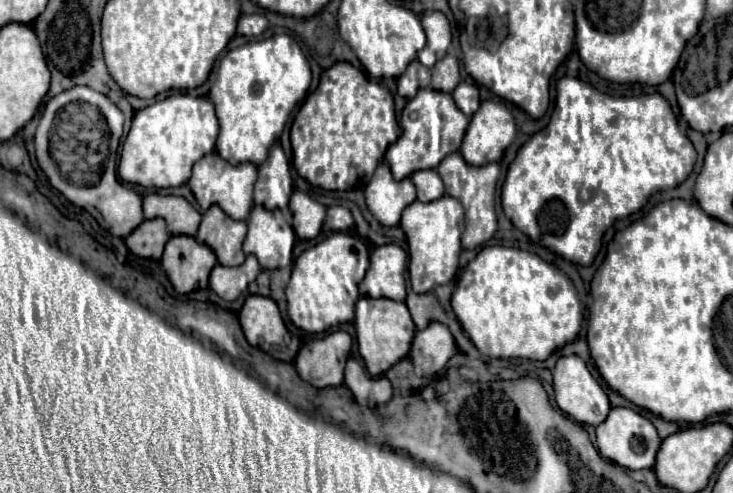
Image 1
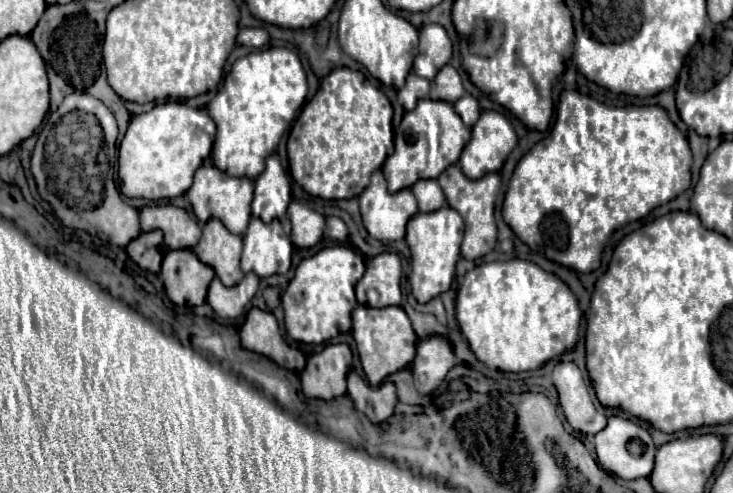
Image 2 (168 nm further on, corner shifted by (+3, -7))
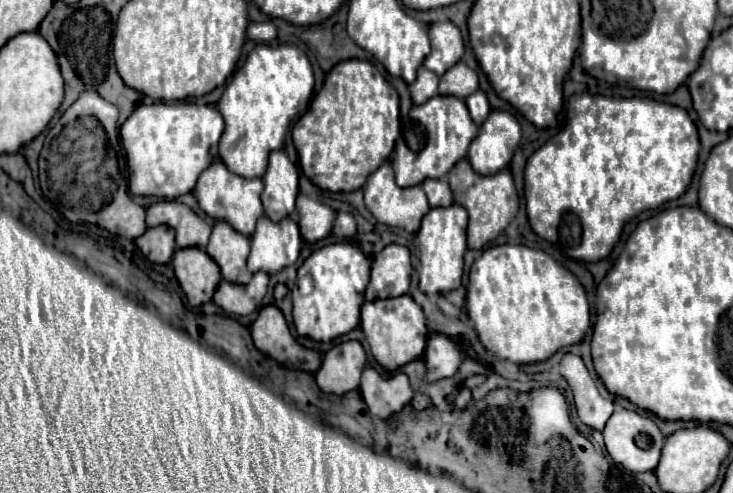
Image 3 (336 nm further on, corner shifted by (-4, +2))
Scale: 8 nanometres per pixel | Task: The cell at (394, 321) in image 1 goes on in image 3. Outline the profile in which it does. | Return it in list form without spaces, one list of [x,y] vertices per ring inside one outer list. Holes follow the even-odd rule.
[[[401,295],[395,299],[375,299],[365,303],[361,307],[361,329],[369,341],[375,361],[387,371],[393,371],[409,361],[419,359],[425,351],[429,335],[423,309],[409,295]]]

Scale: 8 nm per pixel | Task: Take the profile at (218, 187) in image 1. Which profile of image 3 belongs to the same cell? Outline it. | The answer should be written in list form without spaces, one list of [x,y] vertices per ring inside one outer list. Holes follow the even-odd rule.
[[[215,161],[199,175],[199,181],[197,181],[197,187],[195,187],[193,193],[195,193],[203,213],[207,213],[215,221],[229,223],[235,231],[249,237],[255,231],[257,219],[263,215],[261,191],[263,191],[261,179],[239,177],[239,175],[231,173],[221,161]]]

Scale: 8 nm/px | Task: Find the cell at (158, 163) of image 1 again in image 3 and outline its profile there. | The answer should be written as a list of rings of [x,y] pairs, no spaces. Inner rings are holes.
[[[153,103],[153,105],[137,105],[131,117],[121,125],[119,135],[123,141],[123,149],[127,153],[129,165],[129,191],[133,195],[153,195],[175,199],[179,195],[191,193],[195,189],[197,177],[213,163],[211,149],[219,143],[223,135],[225,123],[215,105],[197,105],[197,103]]]

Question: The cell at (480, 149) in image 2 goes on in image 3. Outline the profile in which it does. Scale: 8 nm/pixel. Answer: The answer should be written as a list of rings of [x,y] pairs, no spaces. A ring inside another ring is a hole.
[[[491,111],[469,147],[469,161],[479,175],[495,175],[505,169],[521,141],[521,127],[507,111]]]

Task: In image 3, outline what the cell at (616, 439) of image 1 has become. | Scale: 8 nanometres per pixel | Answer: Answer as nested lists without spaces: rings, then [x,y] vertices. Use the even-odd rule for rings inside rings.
[[[617,409],[609,417],[609,423],[603,429],[603,437],[605,437],[607,453],[613,457],[613,461],[623,465],[631,473],[653,471],[659,463],[661,447],[665,443],[665,435],[659,431],[659,427],[651,419],[641,417],[639,413],[627,411],[627,409]]]

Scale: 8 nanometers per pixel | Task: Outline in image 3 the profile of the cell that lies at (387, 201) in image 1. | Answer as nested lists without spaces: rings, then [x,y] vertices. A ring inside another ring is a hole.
[[[383,163],[377,171],[373,171],[363,187],[365,191],[365,205],[367,209],[375,215],[375,219],[383,225],[389,225],[389,227],[399,227],[399,229],[405,229],[409,233],[417,233],[419,227],[421,227],[421,219],[429,213],[429,203],[427,203],[427,195],[423,191],[421,185],[417,187],[409,187],[409,189],[401,189],[397,187],[395,183],[395,173],[393,173],[393,167],[391,163]]]

